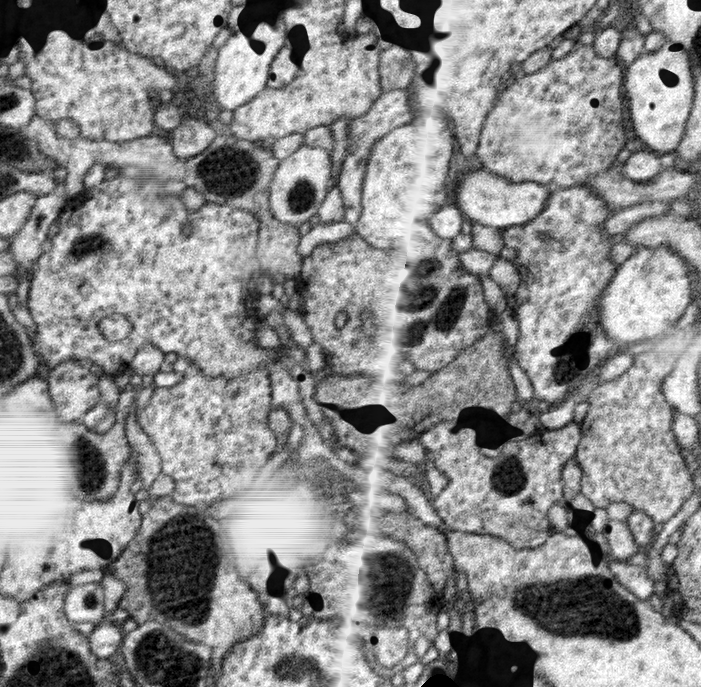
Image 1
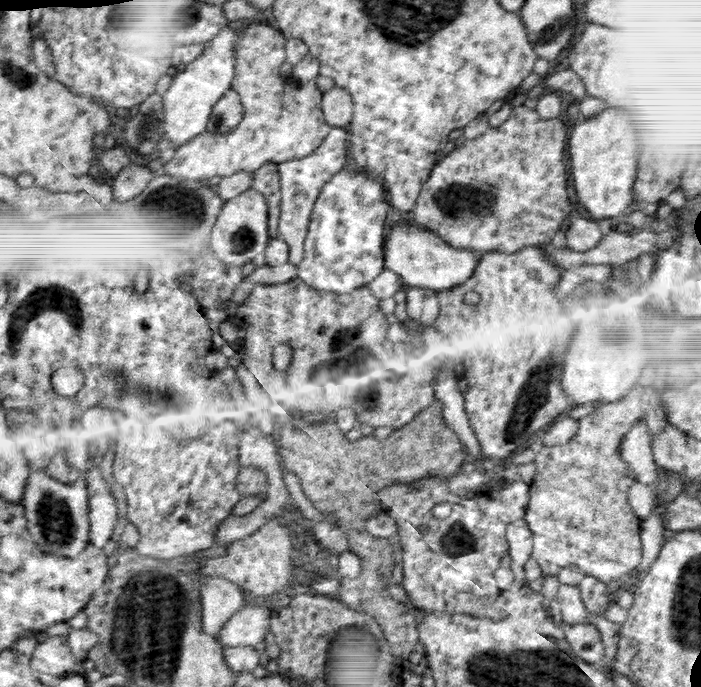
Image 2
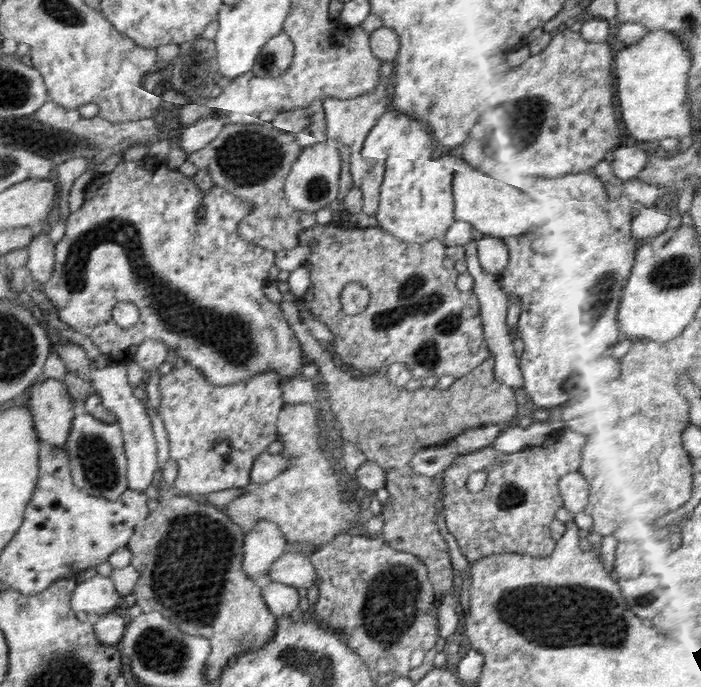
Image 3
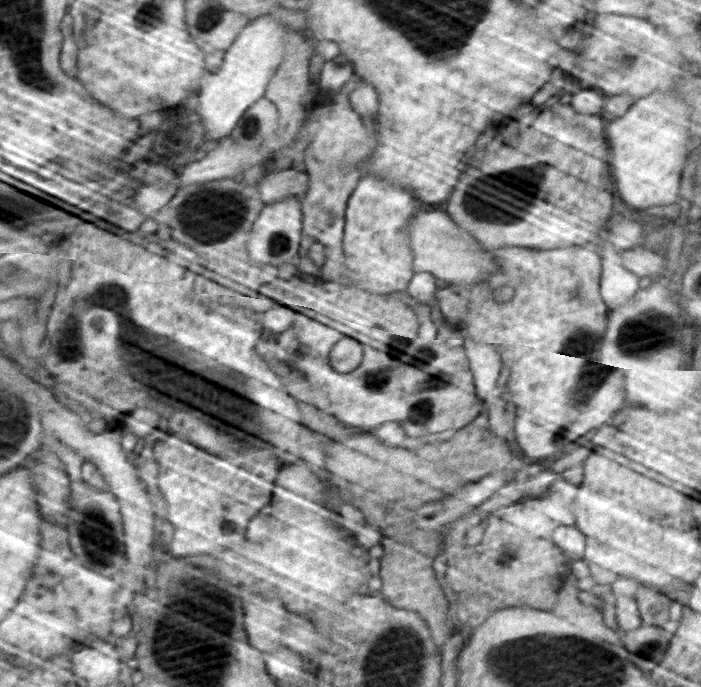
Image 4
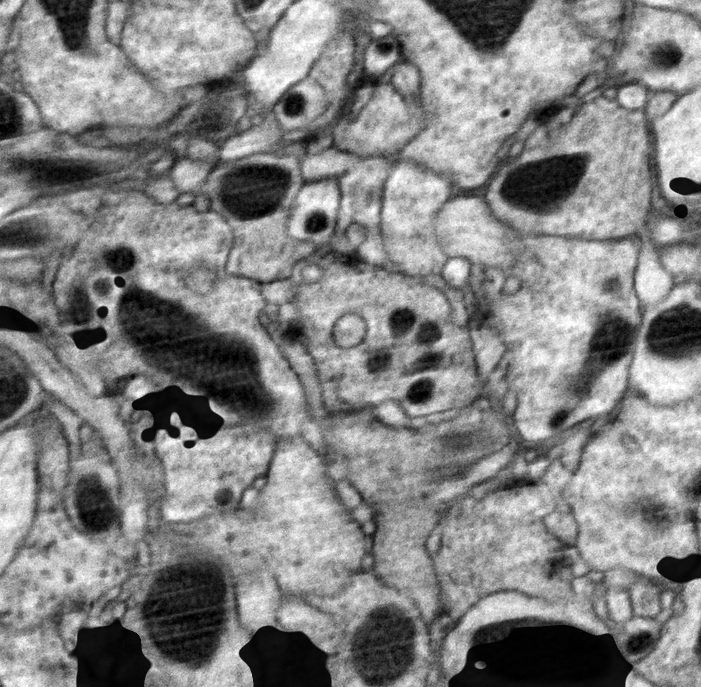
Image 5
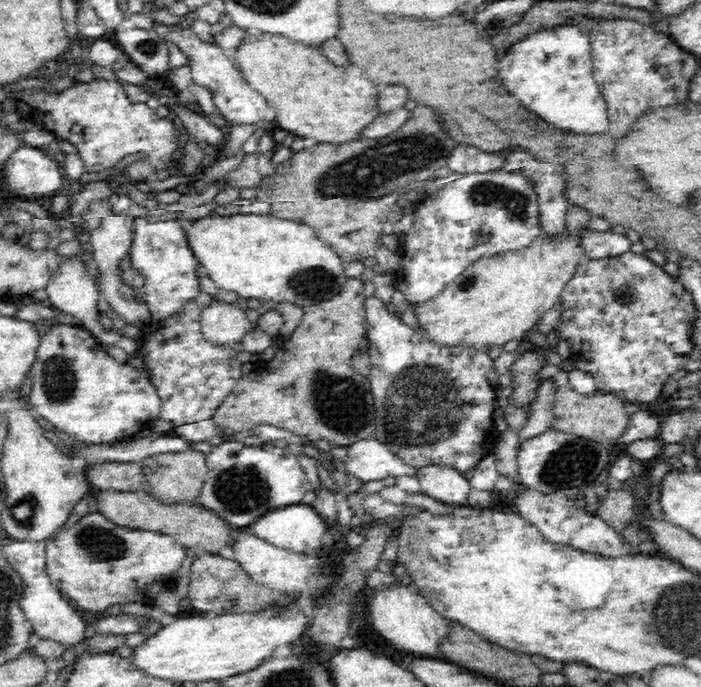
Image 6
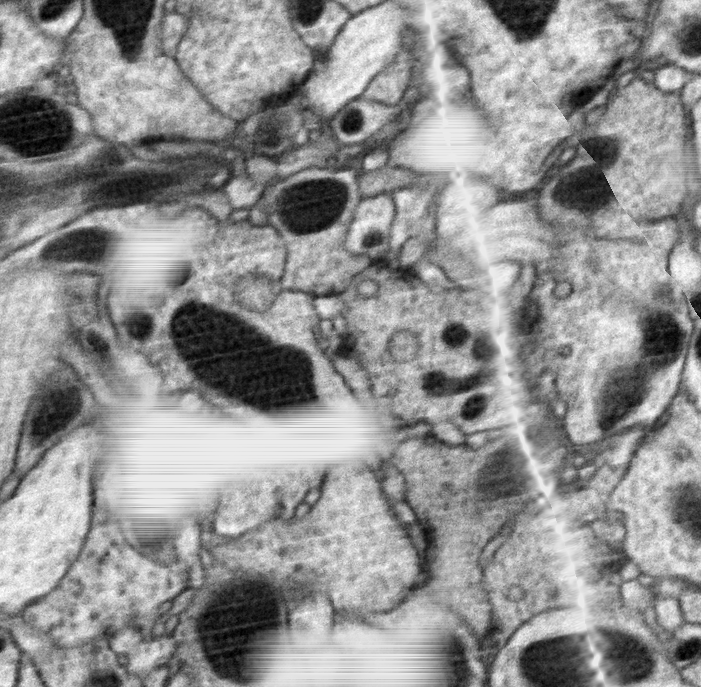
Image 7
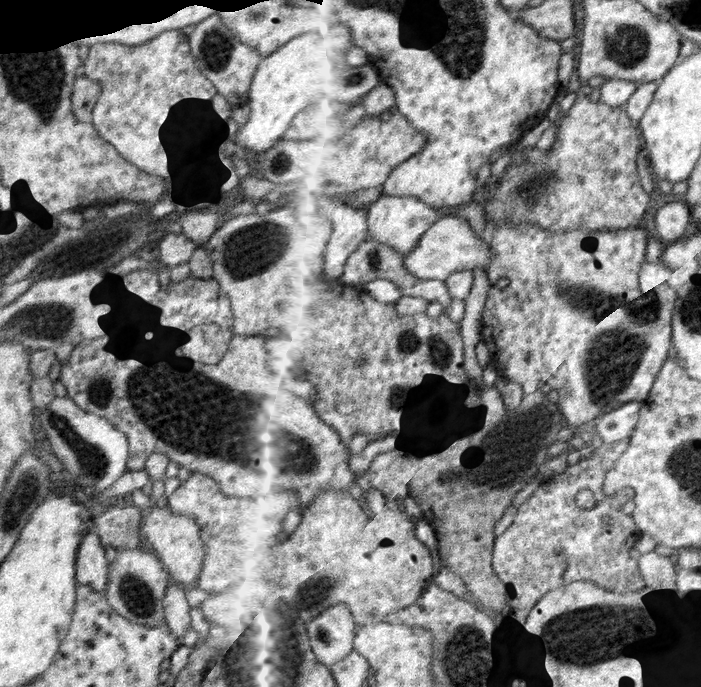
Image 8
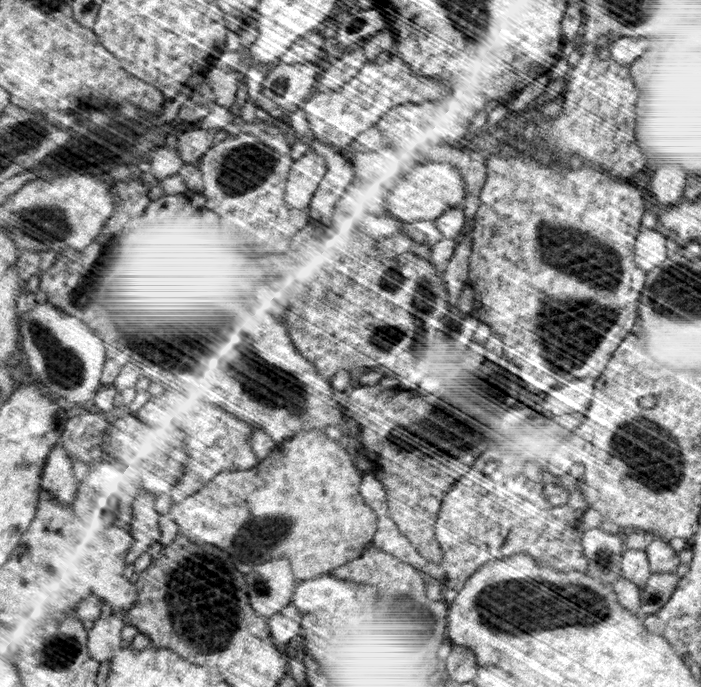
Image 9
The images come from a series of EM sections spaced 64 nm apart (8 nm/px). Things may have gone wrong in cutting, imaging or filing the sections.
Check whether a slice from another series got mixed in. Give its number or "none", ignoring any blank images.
6

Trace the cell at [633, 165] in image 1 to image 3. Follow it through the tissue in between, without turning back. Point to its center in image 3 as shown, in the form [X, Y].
[629, 162]

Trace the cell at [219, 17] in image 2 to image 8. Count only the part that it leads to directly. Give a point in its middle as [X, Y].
[230, 65]

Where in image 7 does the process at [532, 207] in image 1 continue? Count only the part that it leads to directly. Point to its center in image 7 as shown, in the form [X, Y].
[512, 231]

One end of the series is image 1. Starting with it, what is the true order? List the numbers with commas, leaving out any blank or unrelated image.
1, 2, 3, 4, 5, 7, 8, 9

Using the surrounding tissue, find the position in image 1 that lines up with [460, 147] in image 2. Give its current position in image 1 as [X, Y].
[521, 85]

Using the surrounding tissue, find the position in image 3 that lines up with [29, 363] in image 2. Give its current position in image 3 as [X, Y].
[87, 294]

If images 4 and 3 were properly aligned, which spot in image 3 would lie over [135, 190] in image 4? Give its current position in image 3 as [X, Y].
[176, 131]

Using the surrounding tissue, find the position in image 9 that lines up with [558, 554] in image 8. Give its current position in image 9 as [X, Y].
[502, 522]

